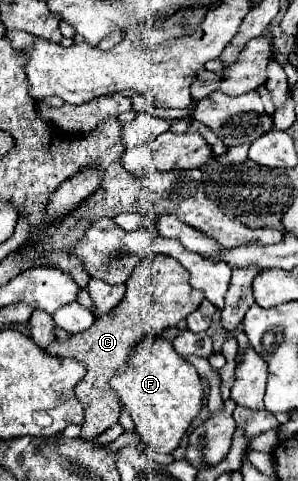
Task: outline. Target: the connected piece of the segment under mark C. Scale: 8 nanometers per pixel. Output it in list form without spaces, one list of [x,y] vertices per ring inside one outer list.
[[[147,258],[139,262],[139,266],[131,272],[131,278],[127,278],[125,282],[127,292],[111,312],[99,316],[89,330],[71,336],[67,342],[55,340],[47,348],[51,356],[75,358],[87,370],[83,380],[75,386],[75,396],[85,406],[85,420],[81,424],[79,438],[93,440],[95,436],[103,434],[107,428],[117,424],[121,402],[119,396],[111,390],[109,380],[127,368],[127,358],[131,356],[131,350],[143,338],[161,336],[163,330],[177,326],[181,320],[185,320],[191,312],[199,308],[205,294],[201,290],[193,290],[187,280],[187,270],[183,270],[183,266],[173,258]]]

